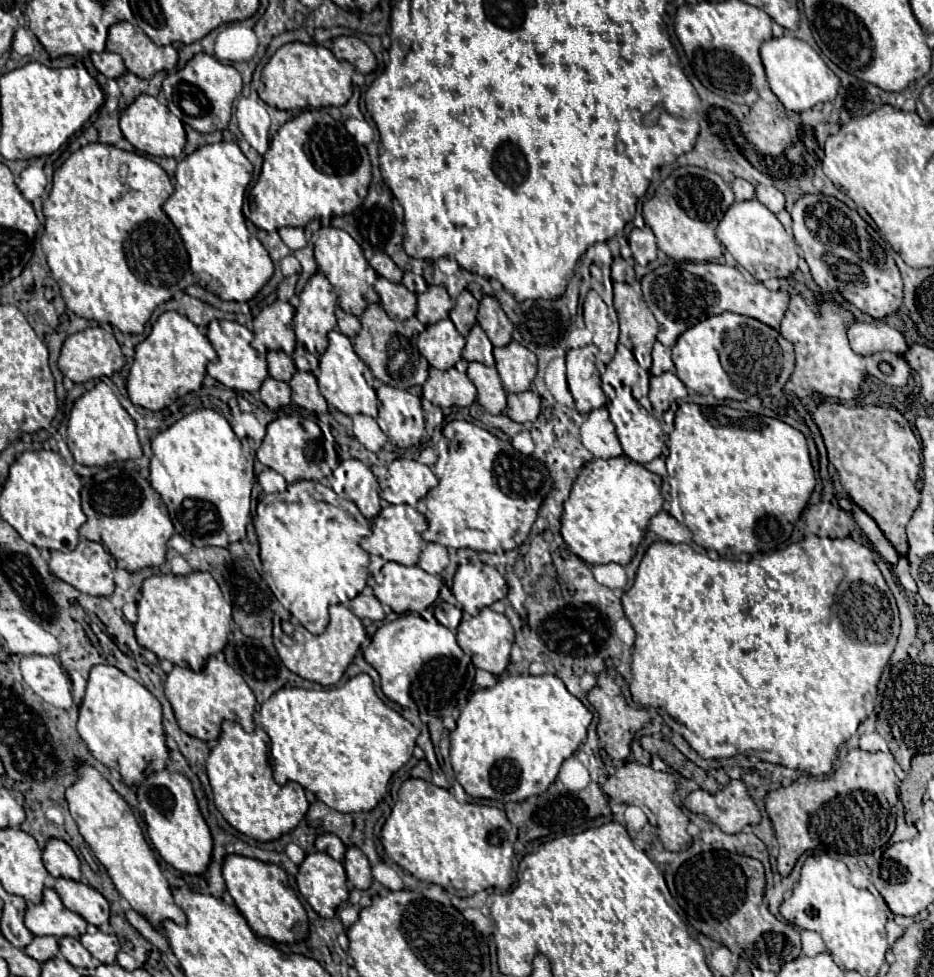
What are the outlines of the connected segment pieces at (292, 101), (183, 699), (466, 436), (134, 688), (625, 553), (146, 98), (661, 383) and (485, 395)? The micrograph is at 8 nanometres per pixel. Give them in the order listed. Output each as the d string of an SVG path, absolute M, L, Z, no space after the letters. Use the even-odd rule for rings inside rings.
M286 43L280 47L268 65L262 69L264 88L259 97L276 109L308 109L308 107L340 107L352 97L352 75L354 65L340 61L330 49L322 45L306 43Z
M210 657L206 663L206 669L198 673L188 667L176 665L168 675L164 687L180 729L196 739L202 739L202 741L218 739L222 733L224 719L240 723L244 729L248 729L248 733L254 731L252 715L256 709L256 697L252 689L248 689L248 683L226 661Z
M450 421L442 429L442 439L438 443L438 461L434 465L438 477L438 487L430 489L426 495L426 519L428 529L422 533L424 541L440 543L446 547L468 547L474 551L488 553L506 553L516 549L530 533L530 527L536 521L542 499L552 487L550 473L534 457L520 455L510 441L502 441L486 429L468 423L468 421Z
M96 665L90 671L86 695L80 705L78 733L94 759L108 769L118 769L126 785L144 781L148 769L166 769L170 751L166 747L160 701L144 685L112 665Z
M626 455L588 461L564 501L560 533L568 551L588 565L628 565L648 529L650 519L664 507L660 481L662 479L658 475L650 473L644 465L628 459Z
M140 95L122 115L120 129L124 137L142 153L148 155L160 155L160 157L180 157L186 145L186 131L182 121L170 113L170 109L160 103L152 95Z
M670 371L658 375L658 377L650 377L650 403L654 407L656 415L662 415L664 411L668 411L668 407L677 401L677 399L686 399L688 397L688 389L684 387L684 383Z
M470 363L468 377L478 389L478 403L492 415L500 415L506 409L506 391L502 387L500 375L494 367L480 363Z

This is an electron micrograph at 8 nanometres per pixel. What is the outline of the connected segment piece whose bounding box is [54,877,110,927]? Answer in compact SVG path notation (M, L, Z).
M58 877L54 889L60 895L62 903L70 911L82 915L88 923L92 923L96 927L108 923L108 917L110 917L108 901L104 899L104 895L100 891L96 891L88 883L66 879L66 877Z

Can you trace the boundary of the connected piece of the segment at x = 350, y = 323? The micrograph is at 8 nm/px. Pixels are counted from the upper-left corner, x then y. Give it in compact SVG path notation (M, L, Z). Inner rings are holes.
M340 307L336 309L336 319L338 319L338 329L340 329L340 333L344 333L344 335L350 337L350 339L354 339L354 337L358 335L358 331L362 329L360 319L358 319L356 315L344 313Z

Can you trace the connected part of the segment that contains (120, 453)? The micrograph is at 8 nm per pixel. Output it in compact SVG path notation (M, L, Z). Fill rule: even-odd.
M98 383L94 389L86 391L76 399L70 419L68 419L68 439L66 439L76 463L82 465L108 465L114 461L128 461L142 457L142 447L138 443L136 425L126 409L120 405L118 397L106 383Z

